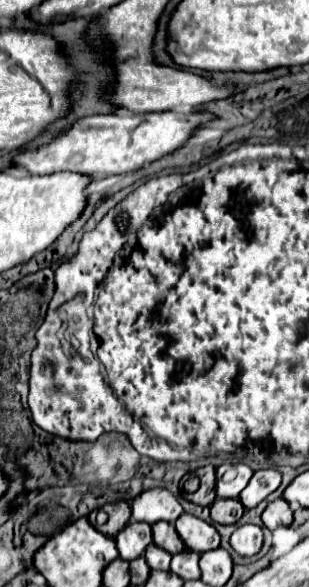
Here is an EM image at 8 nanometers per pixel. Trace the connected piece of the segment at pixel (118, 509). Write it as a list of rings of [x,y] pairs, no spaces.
[[[118,501],[118,503],[104,505],[102,509],[108,513],[108,521],[98,529],[108,537],[116,537],[130,521],[130,505],[126,501]]]

